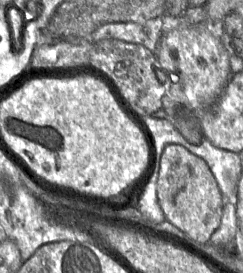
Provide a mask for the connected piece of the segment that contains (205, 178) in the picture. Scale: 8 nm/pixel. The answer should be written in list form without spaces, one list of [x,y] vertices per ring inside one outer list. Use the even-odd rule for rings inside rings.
[[[167,145],[161,154],[156,189],[166,220],[194,242],[208,243],[220,225],[224,202],[206,162],[183,146]]]

